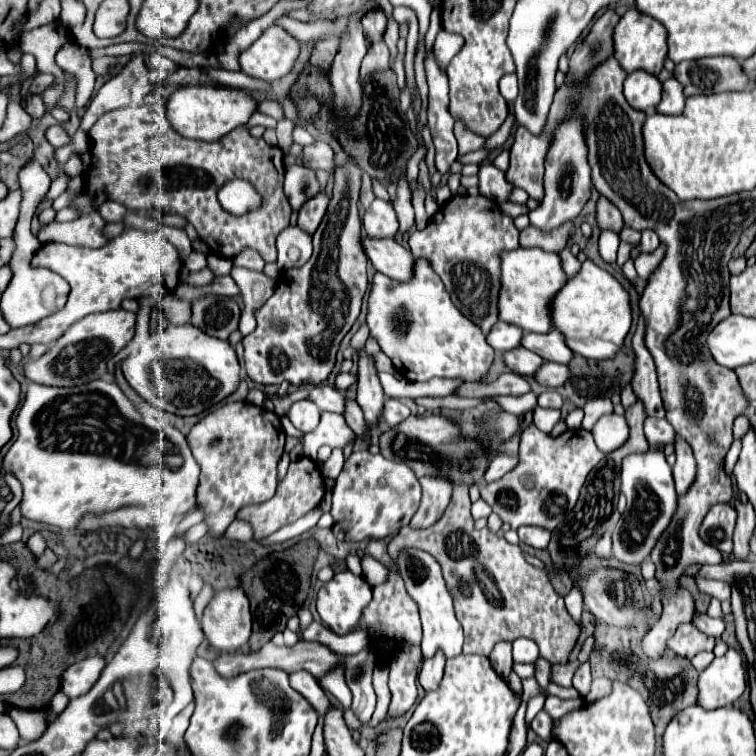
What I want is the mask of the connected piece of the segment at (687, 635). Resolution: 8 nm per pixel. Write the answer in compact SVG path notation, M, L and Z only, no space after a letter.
M682 623L676 633L670 637L668 647L686 659L692 659L700 651L712 651L714 649L714 639L708 639L708 635L700 633L692 623Z

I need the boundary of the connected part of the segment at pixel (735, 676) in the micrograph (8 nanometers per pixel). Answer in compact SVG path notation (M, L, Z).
M728 649L724 657L714 659L698 677L696 705L702 709L730 707L746 689L746 671L738 649Z

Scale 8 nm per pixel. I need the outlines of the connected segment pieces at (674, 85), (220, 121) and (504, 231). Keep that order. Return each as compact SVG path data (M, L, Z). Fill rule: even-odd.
M670 77L668 81L662 83L662 101L658 105L658 113L664 115L680 115L684 111L684 93L682 93L682 85Z
M186 85L174 91L166 103L168 119L180 135L188 139L202 141L218 141L232 129L240 125L248 125L252 113L258 107L258 101L246 89L222 87L222 85Z
M456 195L442 205L428 221L426 229L410 235L410 251L414 257L424 257L440 275L452 303L474 321L482 333L488 333L492 323L498 321L498 291L500 291L500 251L516 249L518 229L512 217L502 215L498 205L482 195Z

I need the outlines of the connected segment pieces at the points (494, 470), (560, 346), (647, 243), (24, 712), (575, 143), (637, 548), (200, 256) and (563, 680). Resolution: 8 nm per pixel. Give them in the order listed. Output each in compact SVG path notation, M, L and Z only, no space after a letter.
M500 453L500 455L496 455L496 457L492 459L492 463L490 463L484 479L486 479L488 483L490 483L490 481L496 481L496 479L500 479L502 475L510 473L516 465L518 465L518 457L512 457L512 455L508 455L508 453Z
M556 329L544 333L544 335L540 335L540 333L526 333L524 339L520 341L520 345L524 349L534 351L544 361L554 361L554 363L564 363L564 365L574 355L572 351L568 351L568 347L564 347L564 337Z
M642 231L642 241L638 247L640 253L652 253L658 245L660 245L660 241L658 241L658 235L654 231Z
M12 707L8 711L8 715L14 719L16 727L18 727L18 733L28 739L28 741L34 741L38 739L44 731L46 731L46 713L42 711L30 711L30 709L16 709Z
M566 121L556 129L554 143L546 157L546 175L544 175L544 199L542 205L538 205L534 211L528 213L530 223L534 227L542 227L544 231L550 231L552 227L558 227L564 221L570 221L580 215L584 203L590 199L590 167L586 161L586 143L582 137L582 121Z
M650 447L646 453L626 455L622 459L620 479L622 479L622 493L626 495L628 505L612 531L612 543L614 543L612 553L628 565L638 565L650 555L652 547L656 545L656 539L662 535L664 527L668 527L672 511L676 509L678 495L672 483L672 469L658 447Z
M192 251L190 255L188 255L188 259L186 259L186 269L190 271L190 273L194 273L194 271L202 271L208 263L206 263L206 253L200 253L200 251Z
M568 663L568 665L552 665L552 677L550 681L560 685L560 687L566 687L566 685L572 685L572 675L576 671L576 663Z

